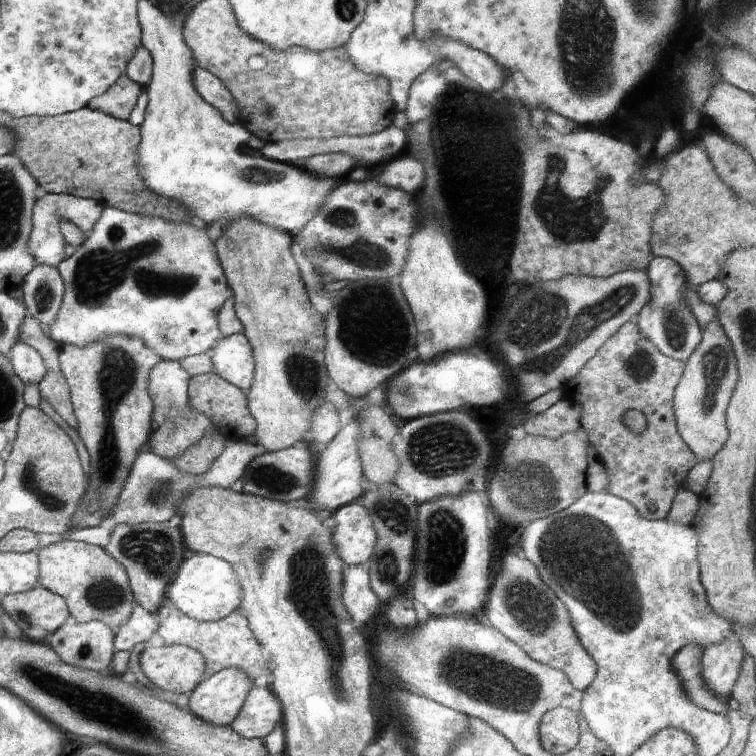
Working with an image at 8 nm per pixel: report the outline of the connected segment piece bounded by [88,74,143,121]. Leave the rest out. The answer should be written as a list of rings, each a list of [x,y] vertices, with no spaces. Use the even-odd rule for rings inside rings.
[[[121,74],[104,94],[92,98],[88,107],[128,121],[142,90],[141,85],[130,80],[125,74]]]

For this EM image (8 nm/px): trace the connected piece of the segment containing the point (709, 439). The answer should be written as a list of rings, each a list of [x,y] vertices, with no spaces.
[[[696,288],[688,290],[686,304],[703,329],[702,340],[686,360],[682,378],[672,397],[673,412],[680,436],[694,453],[697,462],[712,461],[716,452],[724,448],[729,435],[726,409],[738,382],[736,355],[718,319],[718,304],[702,302]]]

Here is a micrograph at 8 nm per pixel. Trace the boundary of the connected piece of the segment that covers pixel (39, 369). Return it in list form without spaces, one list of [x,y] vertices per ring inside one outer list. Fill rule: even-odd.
[[[16,340],[16,344],[8,350],[8,358],[16,376],[19,376],[24,384],[39,385],[40,380],[46,374],[42,356],[21,340]]]

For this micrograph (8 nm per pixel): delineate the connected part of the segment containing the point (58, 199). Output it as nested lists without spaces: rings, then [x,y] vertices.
[[[43,193],[39,195],[36,204],[42,208],[46,204],[58,214],[64,214],[64,220],[73,222],[82,232],[89,233],[94,228],[94,223],[101,215],[102,205],[91,198],[82,198],[70,194]]]

